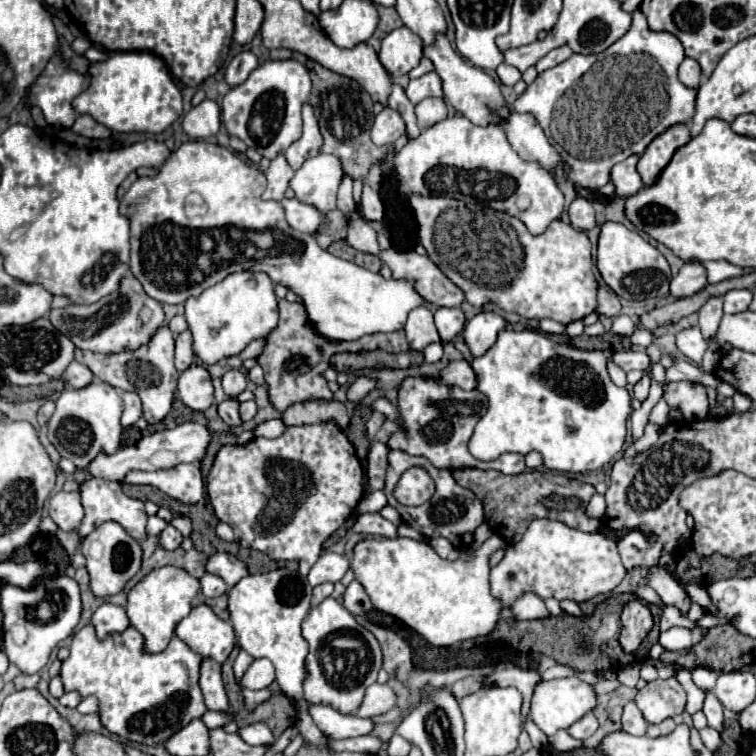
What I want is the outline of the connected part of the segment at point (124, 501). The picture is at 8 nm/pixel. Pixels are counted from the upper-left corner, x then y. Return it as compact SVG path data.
M89 479L89 481L85 481L81 485L81 501L83 501L83 507L85 507L85 517L83 517L83 523L81 523L79 531L77 531L81 539L87 537L93 531L93 527L99 527L105 521L117 521L137 541L145 541L147 539L147 533L145 533L147 513L145 513L143 501L127 497L121 491L121 483L119 481L105 481L105 479Z

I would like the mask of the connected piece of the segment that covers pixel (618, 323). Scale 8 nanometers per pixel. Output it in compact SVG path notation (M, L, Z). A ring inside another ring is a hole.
M619 315L619 317L613 319L613 329L611 329L611 331L617 333L617 335L629 337L629 335L635 333L635 329L637 329L637 325L635 325L627 315Z

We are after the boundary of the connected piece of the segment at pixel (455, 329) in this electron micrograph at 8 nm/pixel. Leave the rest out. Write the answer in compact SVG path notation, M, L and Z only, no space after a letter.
M439 307L435 311L435 327L443 343L453 341L465 327L465 315L459 307Z

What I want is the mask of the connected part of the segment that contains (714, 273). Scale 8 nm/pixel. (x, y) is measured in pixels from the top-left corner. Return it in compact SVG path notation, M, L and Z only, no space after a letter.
M691 259L693 263L701 263L707 271L707 283L717 283L717 281L723 281L723 279L729 279L729 277L737 277L743 273L741 267L737 265L729 265L727 261L697 261L697 259Z

